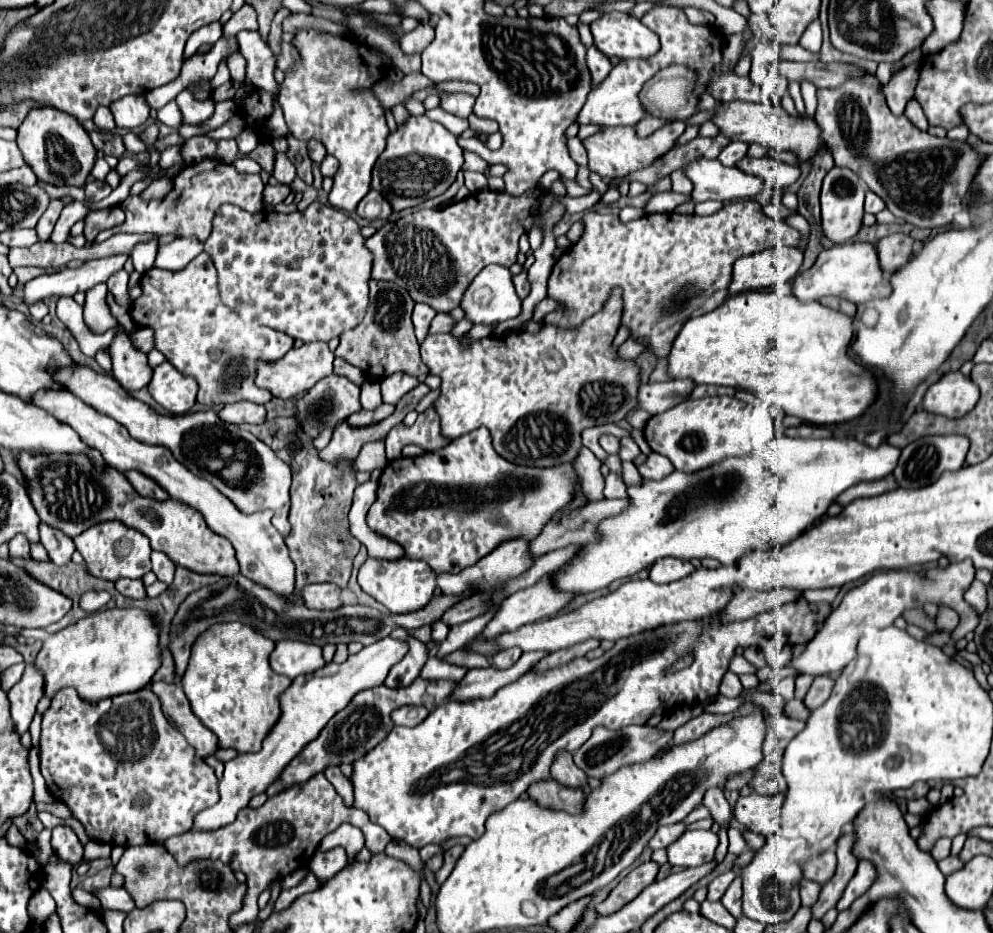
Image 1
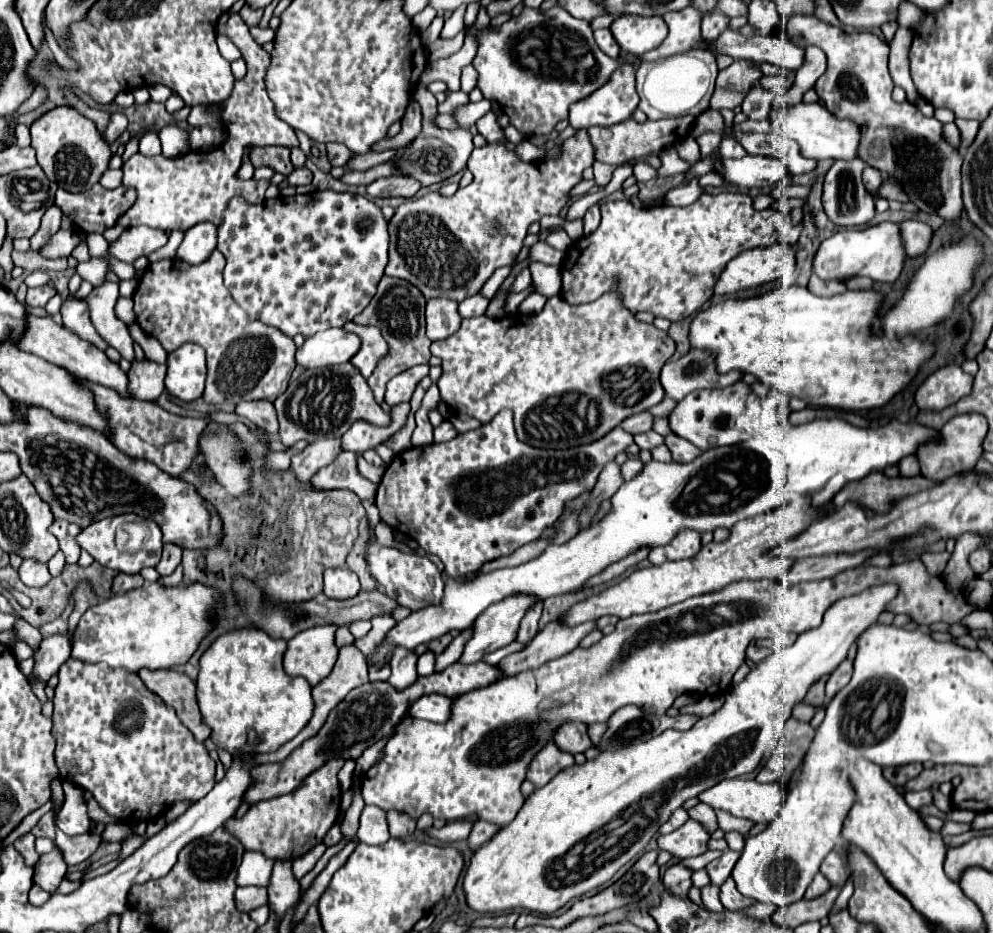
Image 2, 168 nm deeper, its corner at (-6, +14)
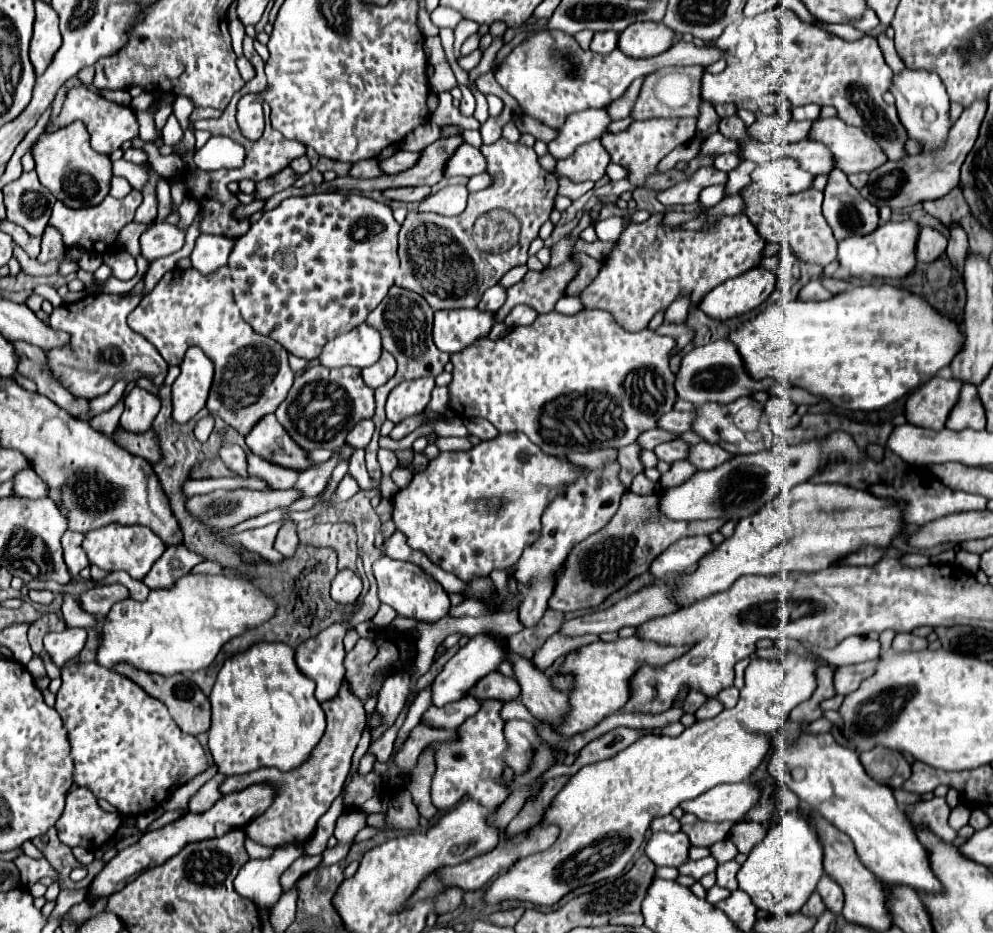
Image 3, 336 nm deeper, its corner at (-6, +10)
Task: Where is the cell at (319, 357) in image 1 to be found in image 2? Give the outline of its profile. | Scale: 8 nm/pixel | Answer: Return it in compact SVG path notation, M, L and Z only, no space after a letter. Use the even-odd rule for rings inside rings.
M326 329L306 337L304 345L296 349L296 365L304 369L330 367L346 363L360 347L360 339L344 329Z

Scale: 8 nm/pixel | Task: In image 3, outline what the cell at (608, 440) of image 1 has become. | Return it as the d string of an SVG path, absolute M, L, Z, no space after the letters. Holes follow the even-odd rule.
M670 411L658 419L658 427L674 433L684 433L692 429L696 413L694 411Z

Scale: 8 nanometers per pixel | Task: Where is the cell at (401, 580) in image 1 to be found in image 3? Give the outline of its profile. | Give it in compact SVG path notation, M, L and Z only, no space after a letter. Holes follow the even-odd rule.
M380 557L374 565L374 577L378 583L378 597L382 603L390 605L398 615L412 617L422 623L436 623L450 611L450 599L448 593L434 581L430 575L426 575L418 565L412 565L408 561L396 561L390 557Z

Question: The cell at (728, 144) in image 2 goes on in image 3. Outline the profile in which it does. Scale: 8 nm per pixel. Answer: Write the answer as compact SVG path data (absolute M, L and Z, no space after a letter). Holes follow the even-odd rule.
M724 153L724 155L718 155L718 157L714 159L714 167L716 167L718 171L724 171L724 173L736 169L738 163L740 163L740 155L738 155L738 153Z

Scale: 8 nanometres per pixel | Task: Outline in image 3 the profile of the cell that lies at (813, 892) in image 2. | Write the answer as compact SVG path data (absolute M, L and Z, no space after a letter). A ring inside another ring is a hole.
M812 893L810 899L804 903L804 907L802 907L800 911L802 911L804 915L808 915L808 917L820 917L820 915L826 911L826 907L824 907L822 899L818 897L818 893Z

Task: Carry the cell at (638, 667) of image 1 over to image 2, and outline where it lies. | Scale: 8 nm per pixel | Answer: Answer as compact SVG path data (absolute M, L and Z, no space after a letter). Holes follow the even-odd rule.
M914 559L914 561L908 561L908 563L900 563L900 565L892 565L888 569L880 569L880 567L856 567L856 569L846 569L834 577L828 577L828 579L822 579L822 581L812 581L812 583L798 583L798 585L774 585L774 581L768 581L768 579L762 579L762 581L738 581L738 583L732 583L728 587L724 587L722 591L716 591L716 593L708 593L708 595L700 595L700 597L692 597L692 599L686 599L678 605L670 605L666 609L660 609L660 611L654 611L654 613L644 613L644 615L634 615L634 617L626 617L626 619L620 619L616 623L616 631L610 633L610 635L604 635L596 645L592 647L576 647L572 649L570 653L554 659L554 661L548 661L544 663L542 667L538 669L532 669L532 671L524 671L524 673L518 673L514 677L500 677L498 681L494 681L492 685L488 687L480 687L480 689L474 689L474 693L464 693L462 697L454 697L454 713L450 713L450 721L446 723L432 723L432 721L418 721L410 715L406 715L402 719L402 723L396 727L396 733L386 741L384 749L380 751L380 759L366 771L364 775L364 781L362 781L362 797L366 801L366 805L376 805L384 811L400 811L400 813L406 813L408 817L412 817L414 821L418 821L424 813L430 813L434 819L444 819L444 821L456 821L456 819L468 819L472 815L476 815L476 819L482 819L482 821L490 821L498 827L504 827L508 825L518 809L522 807L524 803L524 797L520 795L520 785L522 781L526 779L526 773L528 773L528 767L530 767L530 761L540 753L540 749L544 749L550 741L554 741L554 733L558 729L558 725L564 725L566 721L580 721L584 725L592 725L592 723L604 723L608 721L608 717L622 705L636 705L640 707L644 713L652 713L652 715L664 715L676 697L684 695L684 693L700 693L700 695L722 695L728 691L730 687L730 679L734 675L734 671L742 665L742 659L744 659L744 653L746 653L746 647L752 639L764 639L764 637L772 637L774 633L804 633L808 629L814 629L822 623L822 615L824 611L838 599L842 597L850 597L850 595L856 595L860 593L862 589L870 587L870 585L878 585L878 583L898 583L900 585L900 591L898 591L898 597L894 601L890 601L890 605L886 607L888 611L892 613L906 613L912 617L914 623L920 623L920 625L932 625L932 623L958 623L962 617L966 617L970 611L974 611L974 607L970 603L966 603L964 595L954 595L946 589L944 581L940 577L930 577L926 573L926 567L920 559Z

